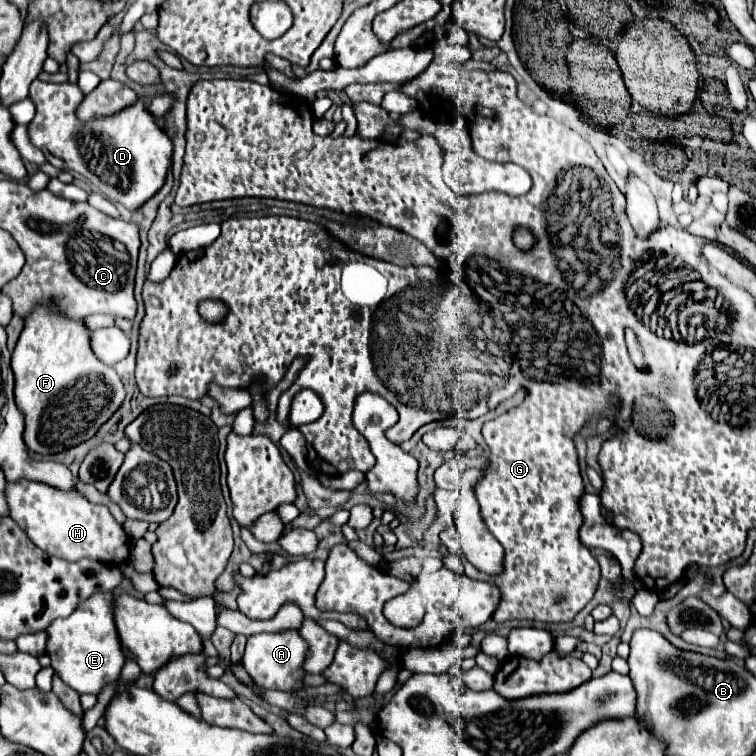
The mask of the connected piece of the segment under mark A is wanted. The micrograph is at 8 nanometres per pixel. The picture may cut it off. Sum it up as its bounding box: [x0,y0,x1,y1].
[241,630,307,692]

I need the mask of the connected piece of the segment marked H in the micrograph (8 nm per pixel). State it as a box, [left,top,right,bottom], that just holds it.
[5,478,129,566]

